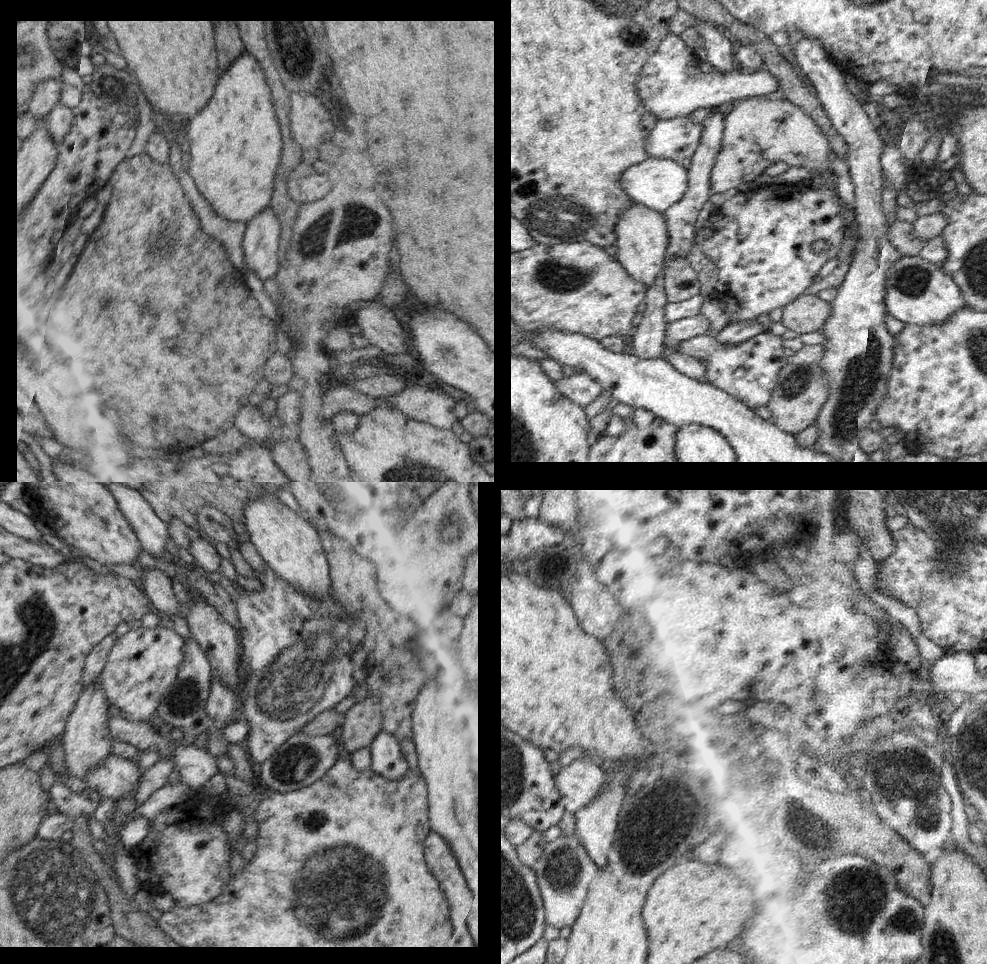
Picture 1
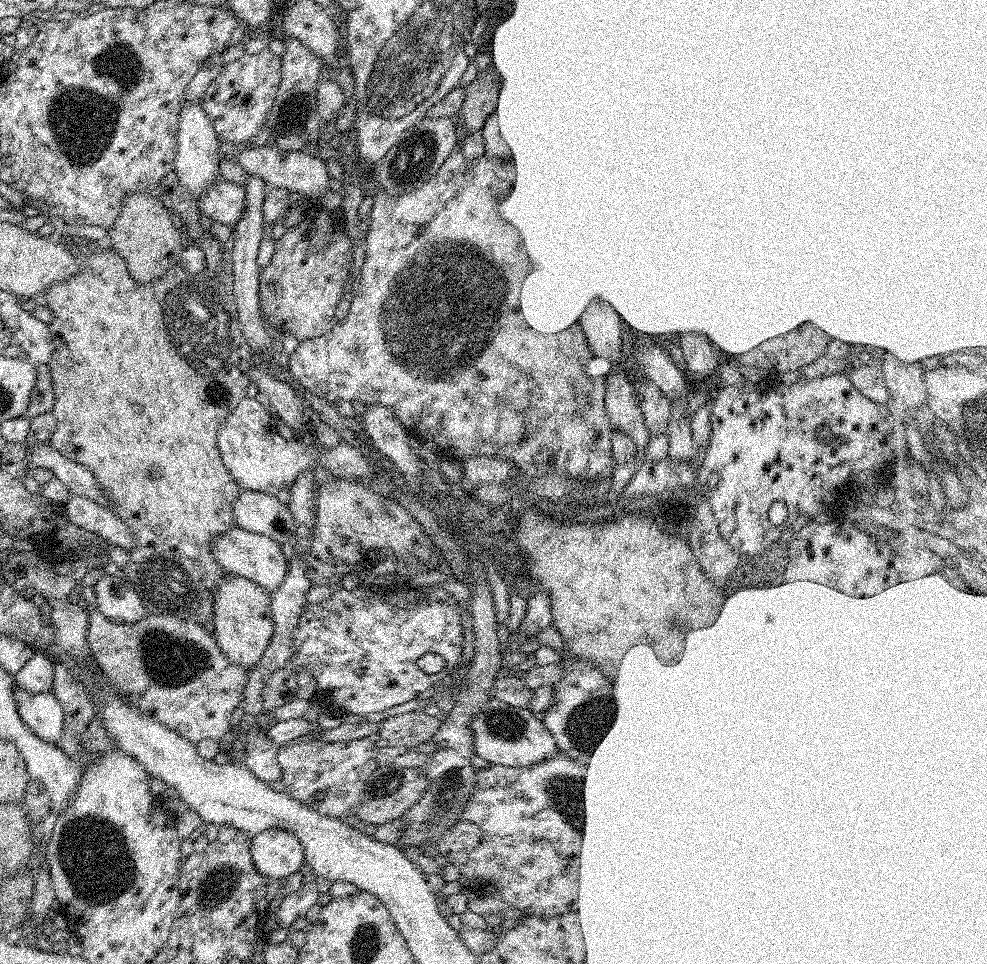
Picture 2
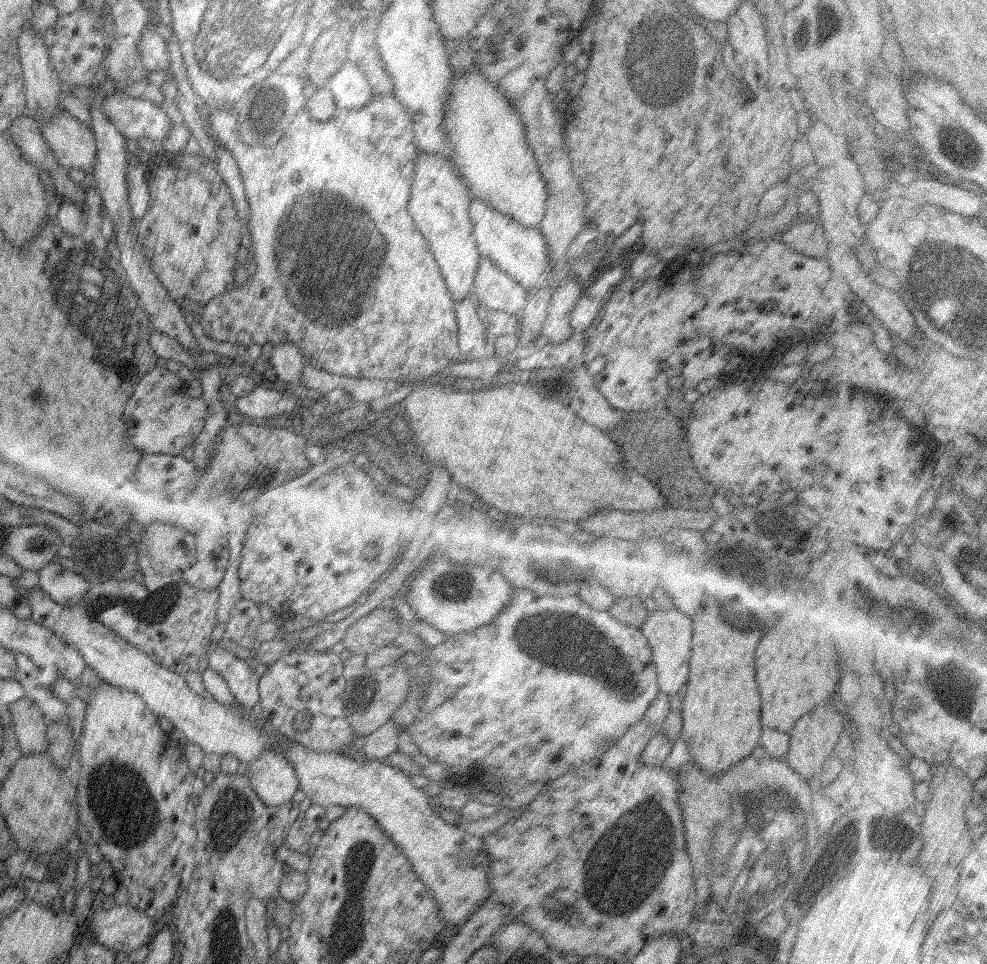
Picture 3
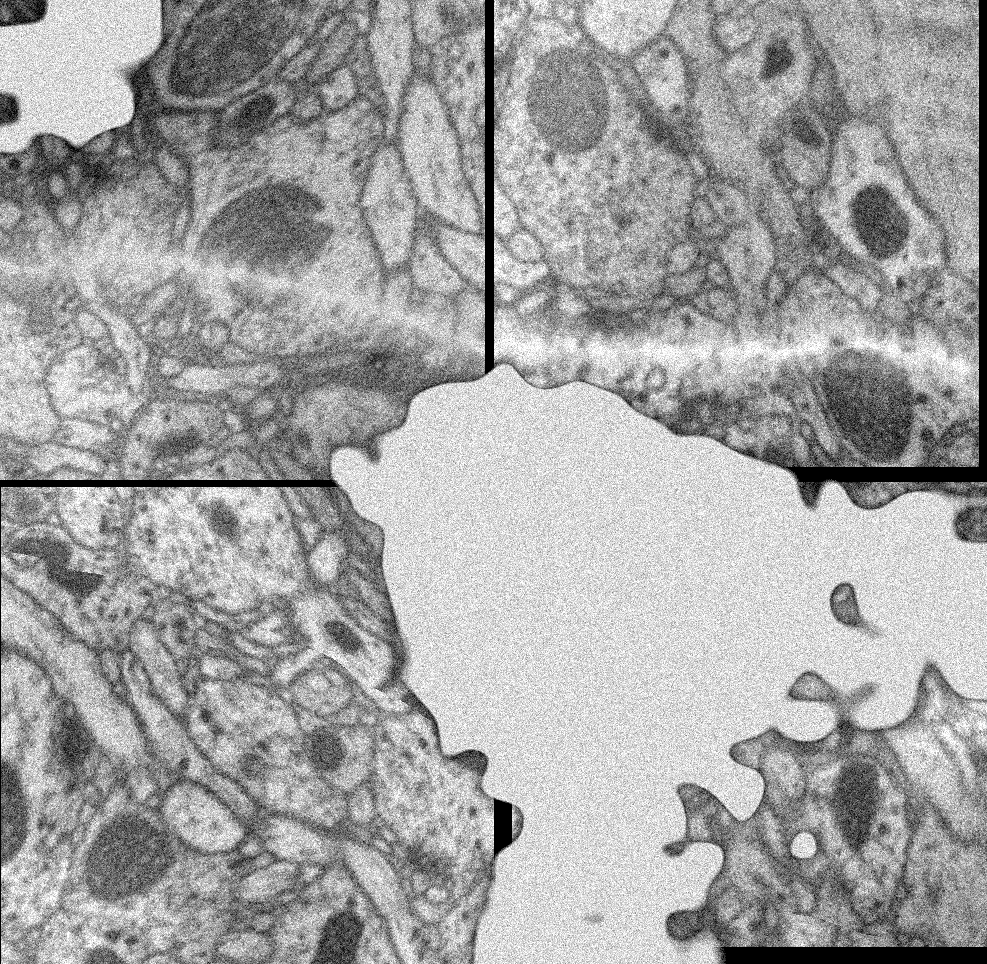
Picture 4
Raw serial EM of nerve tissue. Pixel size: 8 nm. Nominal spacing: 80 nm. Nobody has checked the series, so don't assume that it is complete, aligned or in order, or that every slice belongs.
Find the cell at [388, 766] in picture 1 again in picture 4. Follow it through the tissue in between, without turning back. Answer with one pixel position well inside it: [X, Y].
[339, 88]

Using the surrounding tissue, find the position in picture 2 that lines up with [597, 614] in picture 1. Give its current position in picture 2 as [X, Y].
[723, 568]

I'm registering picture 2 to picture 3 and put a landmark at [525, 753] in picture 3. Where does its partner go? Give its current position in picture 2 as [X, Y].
[522, 883]

